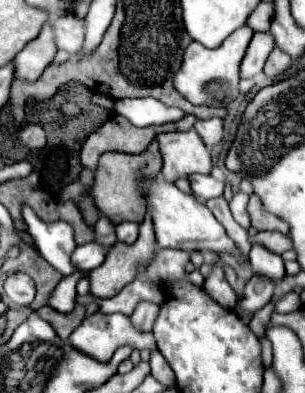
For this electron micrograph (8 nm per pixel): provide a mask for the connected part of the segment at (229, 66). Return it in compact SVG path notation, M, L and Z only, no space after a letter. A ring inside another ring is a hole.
M250 26L238 28L234 34L230 34L218 48L206 48L202 44L192 42L184 52L184 62L178 74L174 76L176 90L192 104L202 106L226 106L228 102L236 100L240 96L238 84L240 84L240 62L246 54L246 48L252 40L254 32Z

